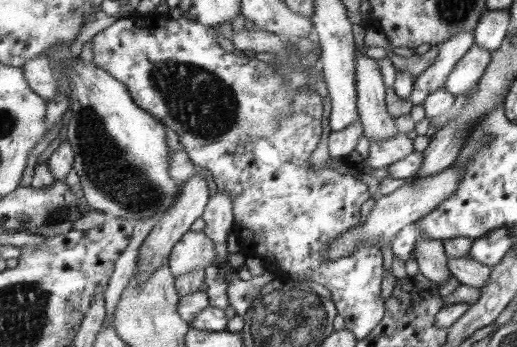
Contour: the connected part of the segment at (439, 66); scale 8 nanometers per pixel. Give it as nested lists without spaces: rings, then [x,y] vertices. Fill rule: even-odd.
[[[465,30],[439,44],[437,46],[439,53],[435,56],[434,62],[419,73],[417,79],[413,81],[411,103],[421,105],[429,94],[445,87],[453,68],[456,67],[457,63],[463,59],[464,55],[475,43],[474,30]]]

